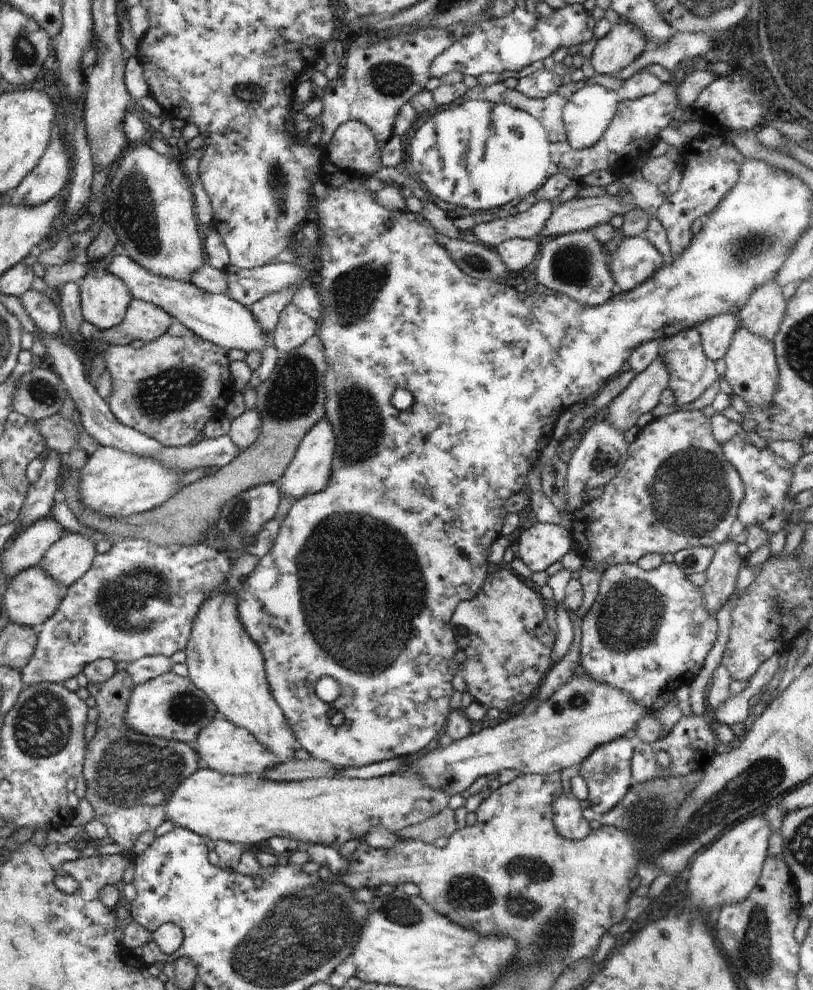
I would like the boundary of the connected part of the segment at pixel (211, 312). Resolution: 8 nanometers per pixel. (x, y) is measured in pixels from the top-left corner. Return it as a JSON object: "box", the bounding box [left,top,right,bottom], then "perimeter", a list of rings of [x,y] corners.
{"box":[106,252,272,351],"perimeter":[[[121,252],[114,254],[108,263],[106,272],[116,275],[126,286],[134,299],[142,299],[163,308],[173,319],[178,319],[188,330],[200,338],[221,346],[227,351],[230,348],[250,351],[263,350],[271,344],[272,335],[268,336],[249,308],[228,295],[213,295],[204,292],[192,283],[177,281],[155,275]]]}

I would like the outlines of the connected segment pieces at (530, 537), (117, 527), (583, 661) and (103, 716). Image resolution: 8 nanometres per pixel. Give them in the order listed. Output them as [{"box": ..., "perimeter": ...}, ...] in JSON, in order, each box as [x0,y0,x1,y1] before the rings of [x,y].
[{"box":[518,522,574,572],"perimeter":[[[567,522],[561,524],[540,524],[524,529],[518,536],[518,558],[532,570],[532,572],[545,571],[555,562],[562,561],[563,556],[574,550],[571,540],[570,527]]]},{"box":[57,334,327,547],"perimeter":[[[318,334],[311,336],[297,349],[287,353],[280,353],[272,376],[262,382],[255,390],[257,400],[254,402],[254,408],[260,413],[260,418],[262,419],[261,433],[256,442],[252,446],[245,448],[230,464],[221,467],[214,474],[182,487],[171,499],[168,499],[155,509],[127,517],[114,518],[101,515],[92,509],[87,509],[81,503],[81,470],[65,469],[65,461],[62,462],[62,470],[57,478],[61,499],[67,504],[67,507],[74,513],[74,516],[83,527],[105,534],[107,537],[115,539],[116,542],[122,539],[142,539],[160,547],[199,545],[203,542],[207,531],[213,527],[215,528],[216,521],[219,519],[219,511],[230,499],[258,485],[278,484],[280,477],[286,472],[288,465],[292,462],[301,440],[320,419],[325,417],[326,395],[323,378],[326,371],[327,362],[325,361],[324,345]]]},{"box":[579,563,718,708],"perimeter":[[[667,563],[658,566],[655,570],[644,571],[642,568],[634,564],[620,564],[607,568],[601,574],[600,587],[598,588],[598,594],[592,608],[586,612],[584,618],[582,618],[581,624],[581,648],[579,669],[590,676],[590,680],[596,680],[598,684],[606,684],[606,686],[612,686],[620,692],[626,692],[628,696],[632,696],[632,700],[636,700],[642,708],[651,708],[656,702],[656,698],[664,692],[674,692],[682,686],[689,686],[702,668],[706,656],[717,642],[718,622],[717,619],[708,614],[704,610],[704,604],[702,604],[702,592],[700,592],[700,586],[692,584],[688,578],[680,571],[680,568],[676,567],[675,563]]]},{"box":[83,671,205,854],"perimeter":[[[116,671],[103,683],[89,682],[86,686],[96,700],[99,712],[96,734],[85,750],[83,774],[86,782],[85,799],[90,802],[96,820],[106,826],[108,836],[131,854],[134,841],[143,832],[155,831],[167,820],[165,808],[177,786],[192,773],[205,768],[195,750],[185,742],[141,735],[125,723],[125,712],[135,682],[125,671]]]}]

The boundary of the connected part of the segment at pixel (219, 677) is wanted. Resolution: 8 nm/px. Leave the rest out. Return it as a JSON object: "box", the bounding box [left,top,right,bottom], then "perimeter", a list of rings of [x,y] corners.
{"box":[184,580,301,763],"perimeter":[[[226,580],[222,586],[216,587],[200,605],[192,623],[189,641],[184,649],[187,656],[185,662],[189,668],[188,678],[197,689],[204,691],[210,697],[219,710],[221,718],[226,718],[237,727],[244,727],[267,751],[276,755],[279,762],[284,763],[286,760],[294,759],[294,752],[301,746],[269,689],[264,655],[241,623],[237,610],[237,592],[238,589],[228,588]]]}

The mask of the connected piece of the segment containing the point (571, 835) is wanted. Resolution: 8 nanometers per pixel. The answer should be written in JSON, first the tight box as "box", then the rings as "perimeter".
{"box":[552,794,590,840],"perimeter":[[[572,794],[562,795],[552,803],[553,823],[560,836],[570,840],[582,840],[590,834],[590,823],[584,819],[580,801]]]}

